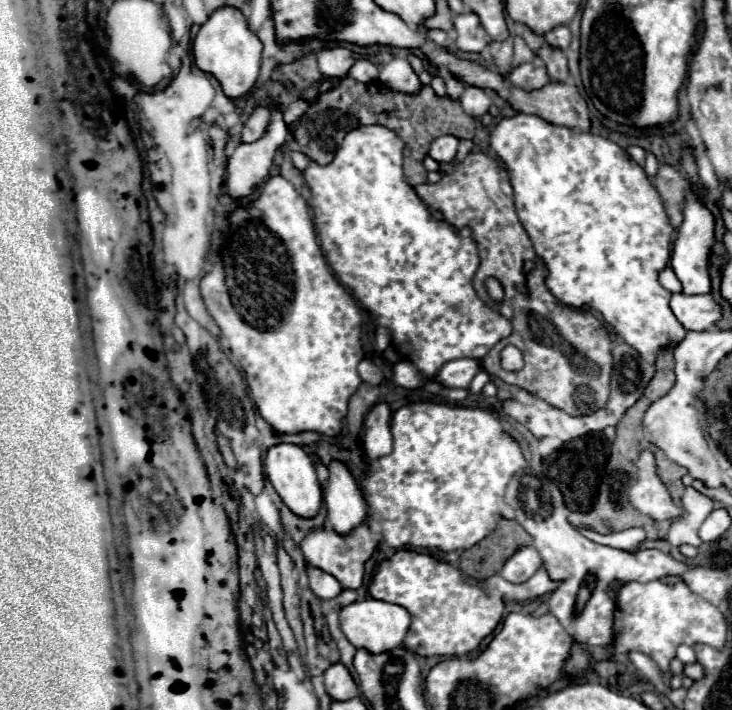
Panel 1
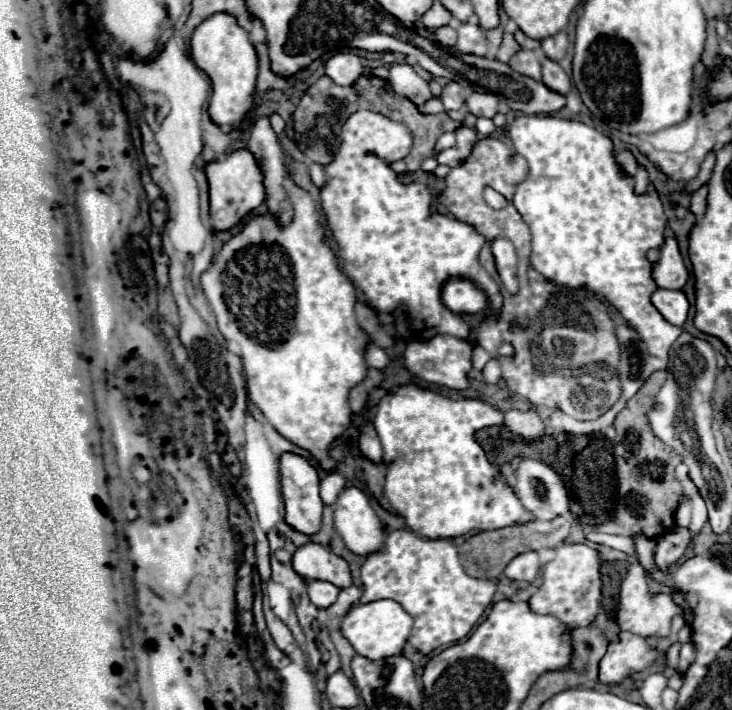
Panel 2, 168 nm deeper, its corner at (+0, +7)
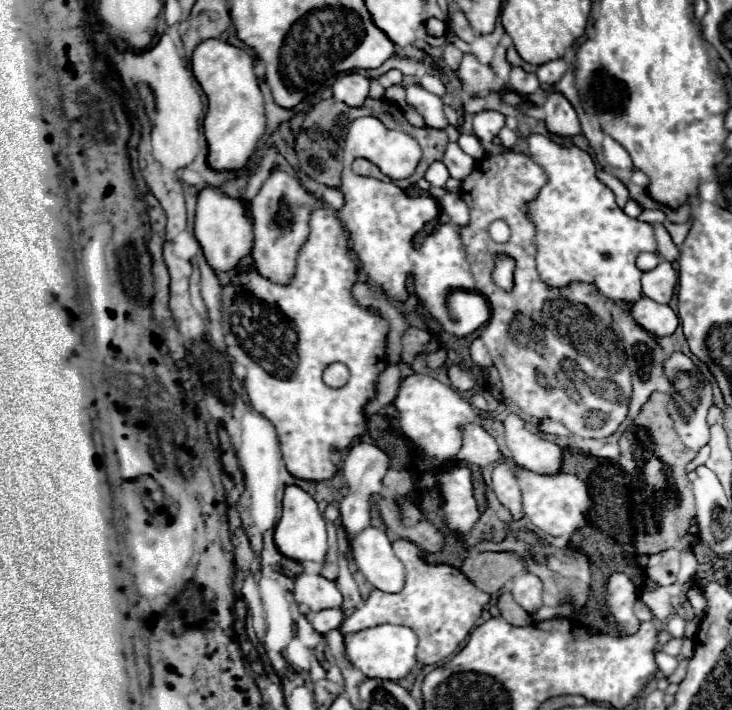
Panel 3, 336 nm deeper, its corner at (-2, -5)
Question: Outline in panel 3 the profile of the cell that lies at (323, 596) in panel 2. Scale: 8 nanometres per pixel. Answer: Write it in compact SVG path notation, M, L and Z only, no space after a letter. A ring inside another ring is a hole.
M330 608L330 610L322 610L322 612L308 612L306 618L318 634L328 634L330 630L334 630L342 624L344 614L340 608Z

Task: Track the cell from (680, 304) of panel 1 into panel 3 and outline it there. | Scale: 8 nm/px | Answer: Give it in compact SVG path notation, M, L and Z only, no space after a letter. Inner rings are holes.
M646 296L634 302L628 312L638 326L654 336L670 336L678 326L678 316L672 312L670 306L658 304Z

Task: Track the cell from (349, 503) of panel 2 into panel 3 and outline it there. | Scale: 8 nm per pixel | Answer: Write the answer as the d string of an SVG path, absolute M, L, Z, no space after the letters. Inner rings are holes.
M366 528L352 542L352 558L366 580L382 592L396 594L404 588L404 564L394 556L388 536L378 528Z

